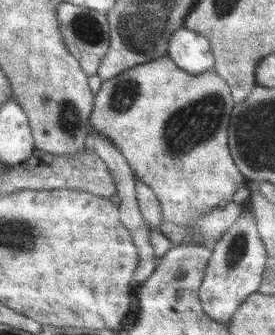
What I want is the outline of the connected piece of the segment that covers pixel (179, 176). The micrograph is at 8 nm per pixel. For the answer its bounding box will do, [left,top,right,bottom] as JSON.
[90,55,250,226]

